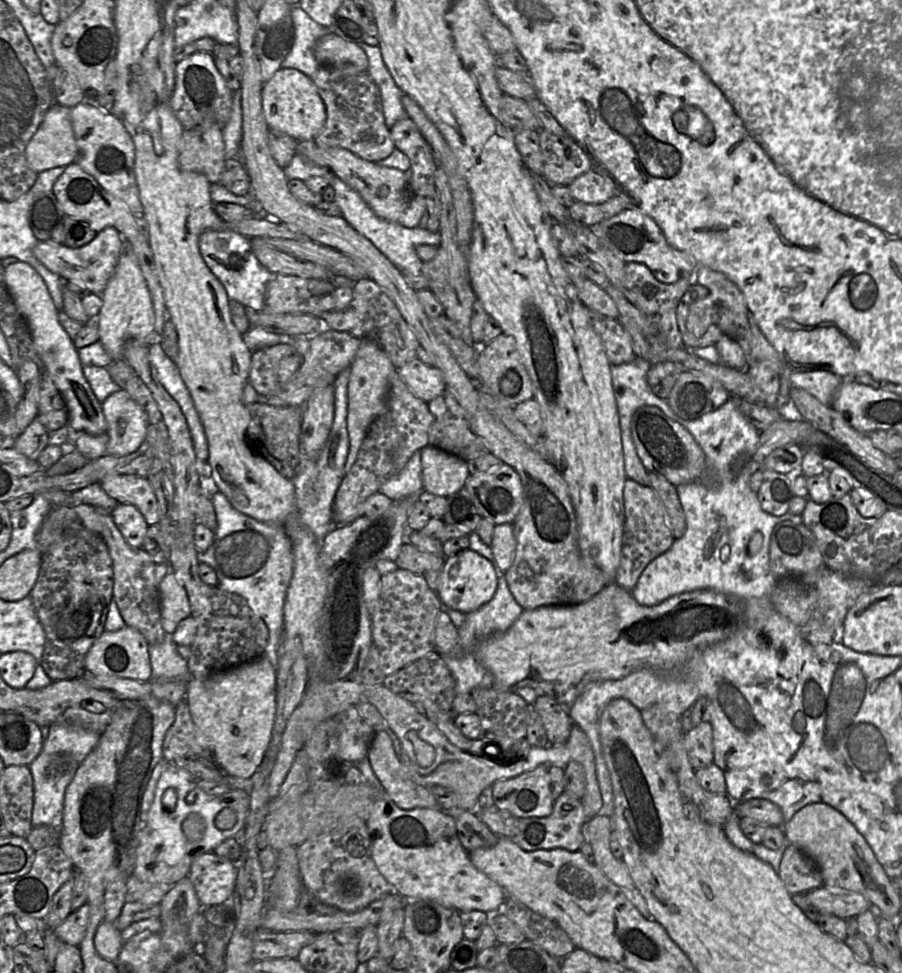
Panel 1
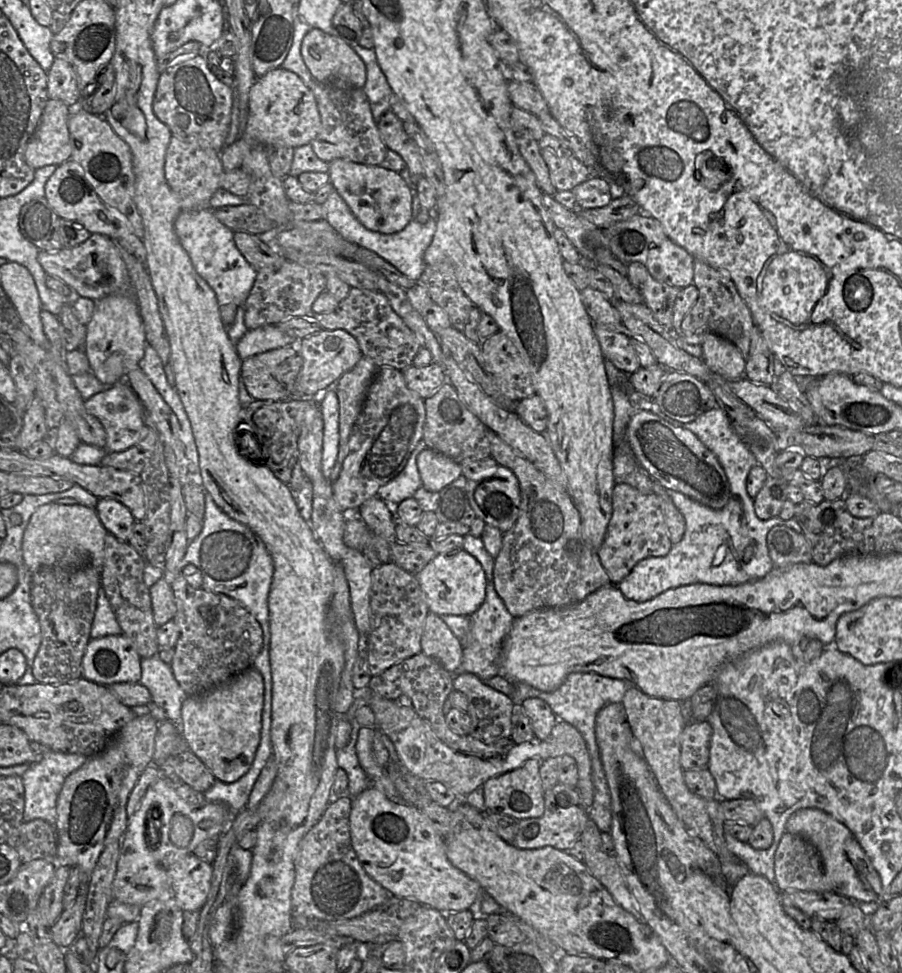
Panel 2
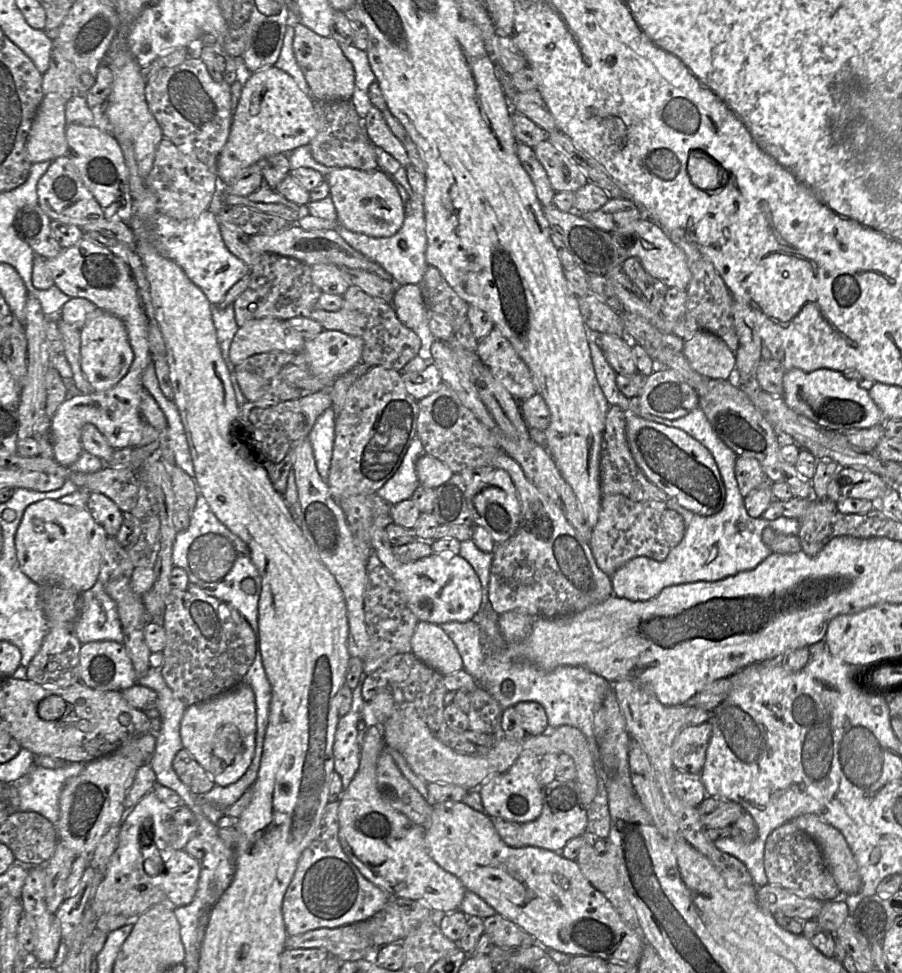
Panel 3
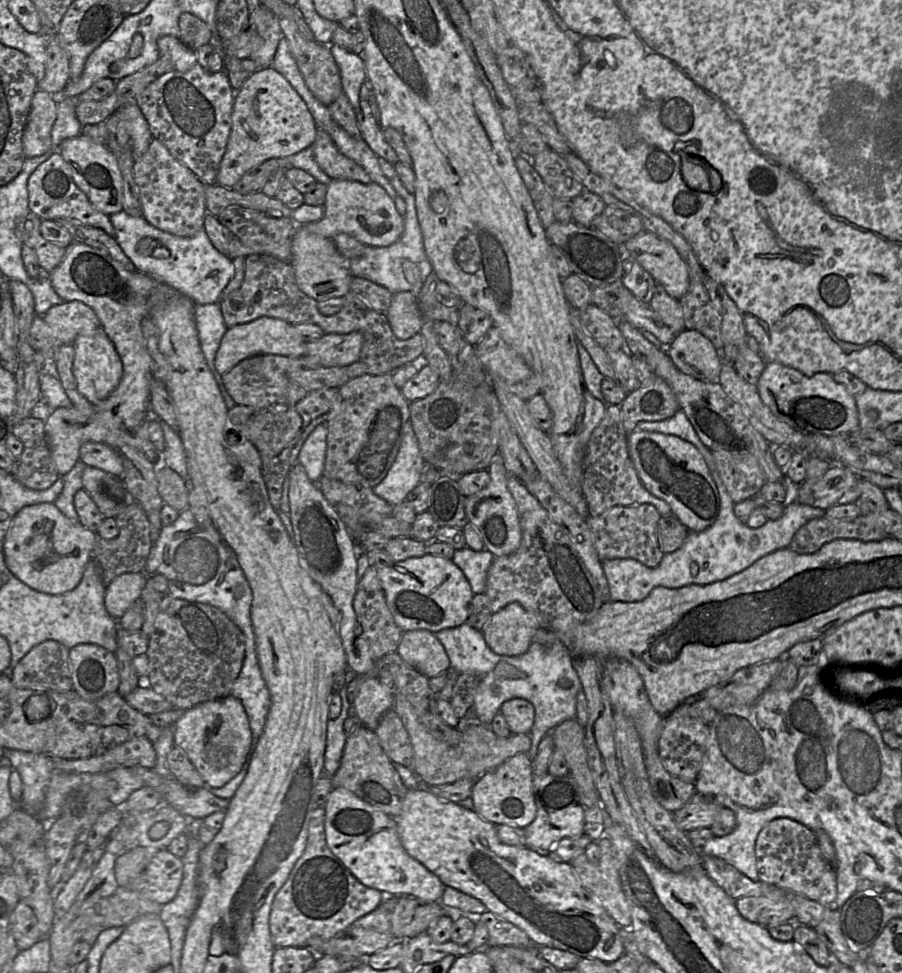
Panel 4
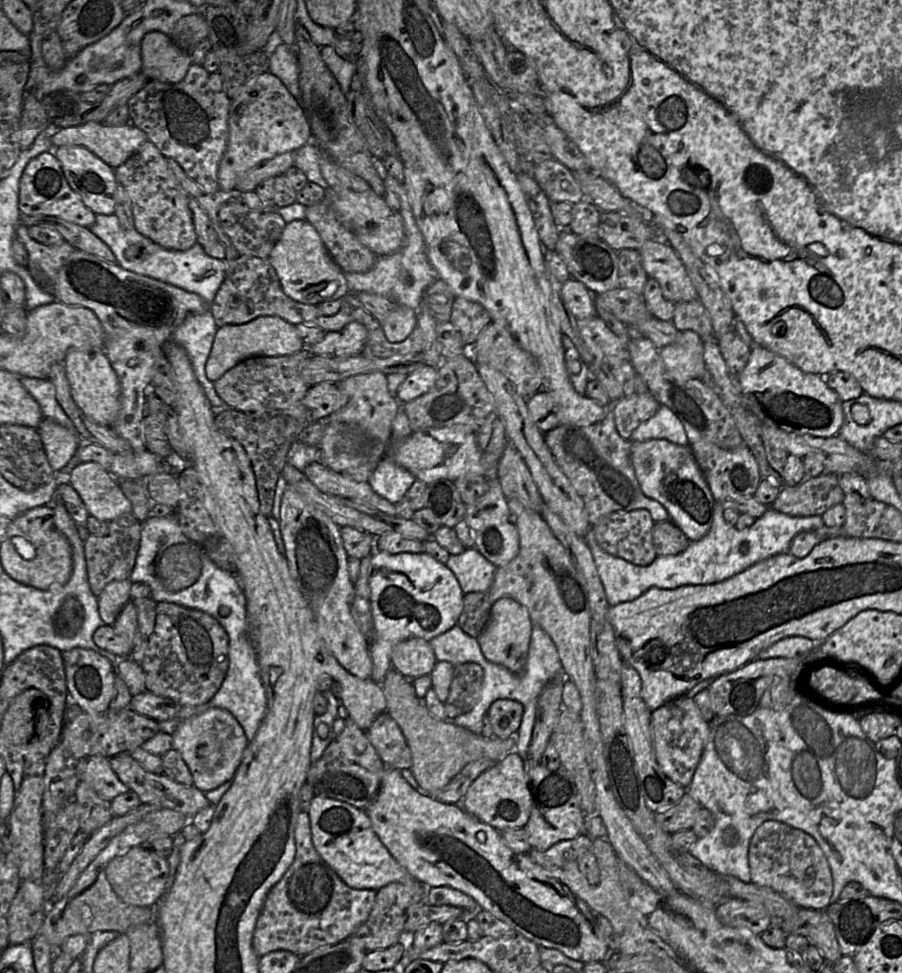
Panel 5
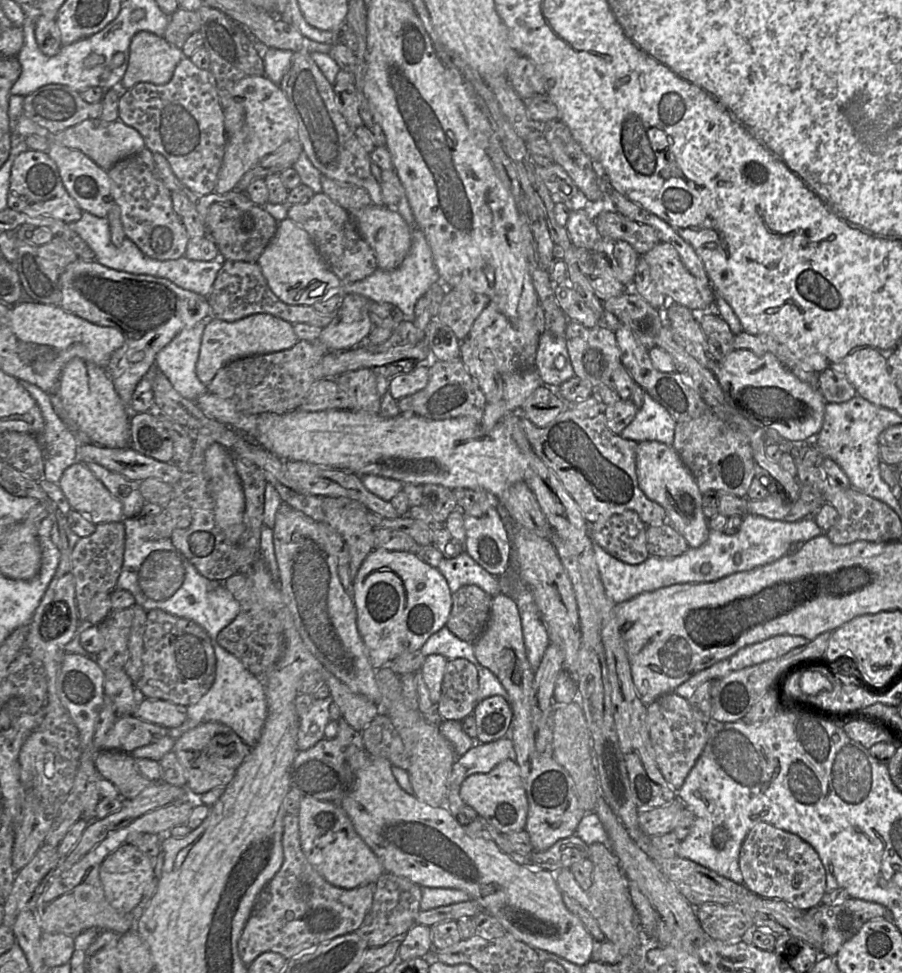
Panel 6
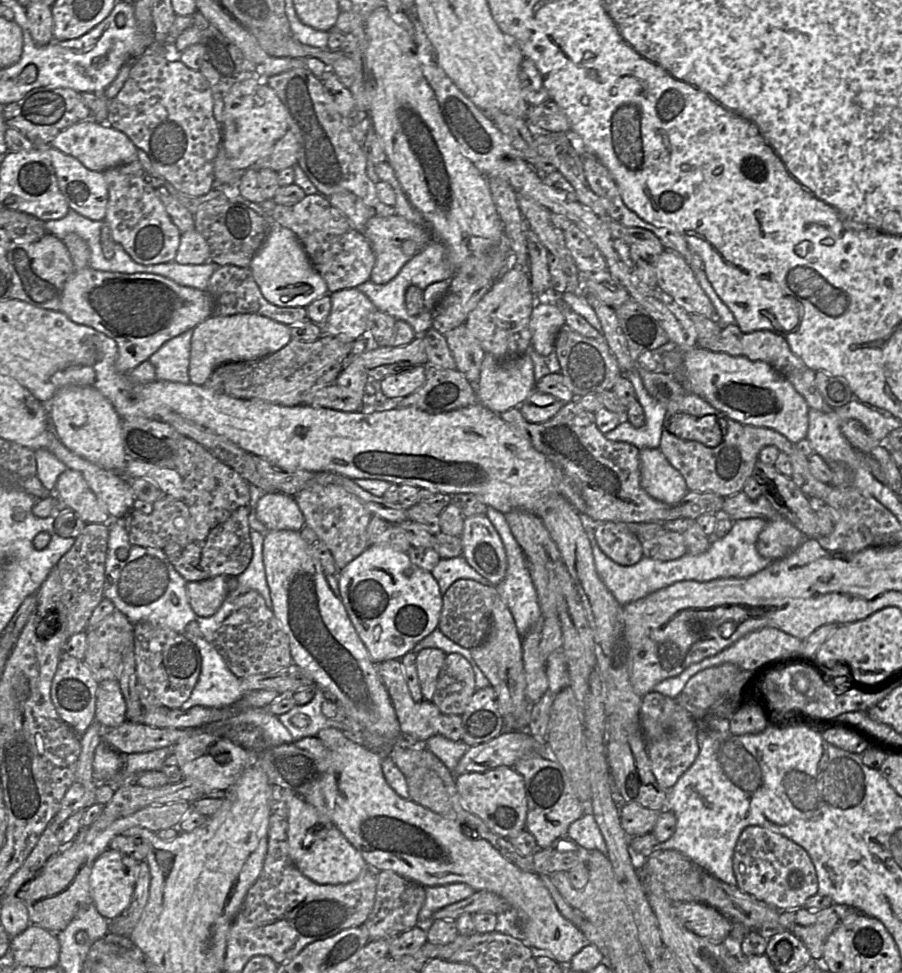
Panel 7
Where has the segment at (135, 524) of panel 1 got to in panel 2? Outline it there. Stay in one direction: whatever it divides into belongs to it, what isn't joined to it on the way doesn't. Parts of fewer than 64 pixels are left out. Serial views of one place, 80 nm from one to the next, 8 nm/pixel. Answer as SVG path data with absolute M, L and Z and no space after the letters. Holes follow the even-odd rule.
M99 498L94 509L106 531L120 541L128 543L136 522L131 511L120 502L108 498Z

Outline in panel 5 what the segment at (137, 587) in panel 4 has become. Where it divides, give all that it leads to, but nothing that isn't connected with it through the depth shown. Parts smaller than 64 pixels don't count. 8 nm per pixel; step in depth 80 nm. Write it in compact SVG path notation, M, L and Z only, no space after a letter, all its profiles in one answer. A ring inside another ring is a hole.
M124 579L109 583L98 597L98 609L106 625L112 625L123 607L131 601L131 580Z

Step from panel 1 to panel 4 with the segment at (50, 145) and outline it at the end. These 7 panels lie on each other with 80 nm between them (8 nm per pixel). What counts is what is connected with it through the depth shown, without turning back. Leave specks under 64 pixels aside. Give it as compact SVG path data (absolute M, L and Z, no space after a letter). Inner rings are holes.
M38 88L32 98L23 134L23 148L27 158L40 156L51 150L51 131L57 118L57 107L57 97Z

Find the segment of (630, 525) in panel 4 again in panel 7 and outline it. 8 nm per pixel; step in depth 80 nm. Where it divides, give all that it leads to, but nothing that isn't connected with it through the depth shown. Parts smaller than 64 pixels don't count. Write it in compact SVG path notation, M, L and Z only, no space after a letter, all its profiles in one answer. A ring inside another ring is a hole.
M601 522L594 524L595 538L600 549L611 560L623 566L632 566L643 558L642 542L630 530L629 524L617 522Z

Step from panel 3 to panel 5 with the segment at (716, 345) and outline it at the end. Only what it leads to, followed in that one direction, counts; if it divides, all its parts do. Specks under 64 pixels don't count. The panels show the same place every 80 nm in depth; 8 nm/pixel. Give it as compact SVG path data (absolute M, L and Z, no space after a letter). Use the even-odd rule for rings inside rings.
M678 331L675 341L659 349L665 367L679 380L707 378L704 340L694 331Z

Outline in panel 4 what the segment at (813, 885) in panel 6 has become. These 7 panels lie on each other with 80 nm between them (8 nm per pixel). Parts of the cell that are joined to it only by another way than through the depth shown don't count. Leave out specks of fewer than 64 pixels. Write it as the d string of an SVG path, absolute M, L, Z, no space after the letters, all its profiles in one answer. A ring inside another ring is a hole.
M788 818L770 821L759 832L755 842L759 881L776 886L823 906L830 906L837 896L834 867L823 857L815 832Z

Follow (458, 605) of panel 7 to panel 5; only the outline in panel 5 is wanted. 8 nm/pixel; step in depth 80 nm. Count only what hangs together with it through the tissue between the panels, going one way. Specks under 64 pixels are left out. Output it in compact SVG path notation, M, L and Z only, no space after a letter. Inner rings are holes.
M487 592L466 593L457 626L469 636L478 638L488 623L490 611L491 603Z

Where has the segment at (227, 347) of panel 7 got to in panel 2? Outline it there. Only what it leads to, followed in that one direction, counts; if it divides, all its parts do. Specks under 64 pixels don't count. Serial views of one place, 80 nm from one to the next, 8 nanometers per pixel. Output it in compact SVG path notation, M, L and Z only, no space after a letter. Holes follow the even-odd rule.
M264 325L248 330L239 339L235 347L239 357L244 361L260 353L297 343L296 339L284 333L275 325Z

